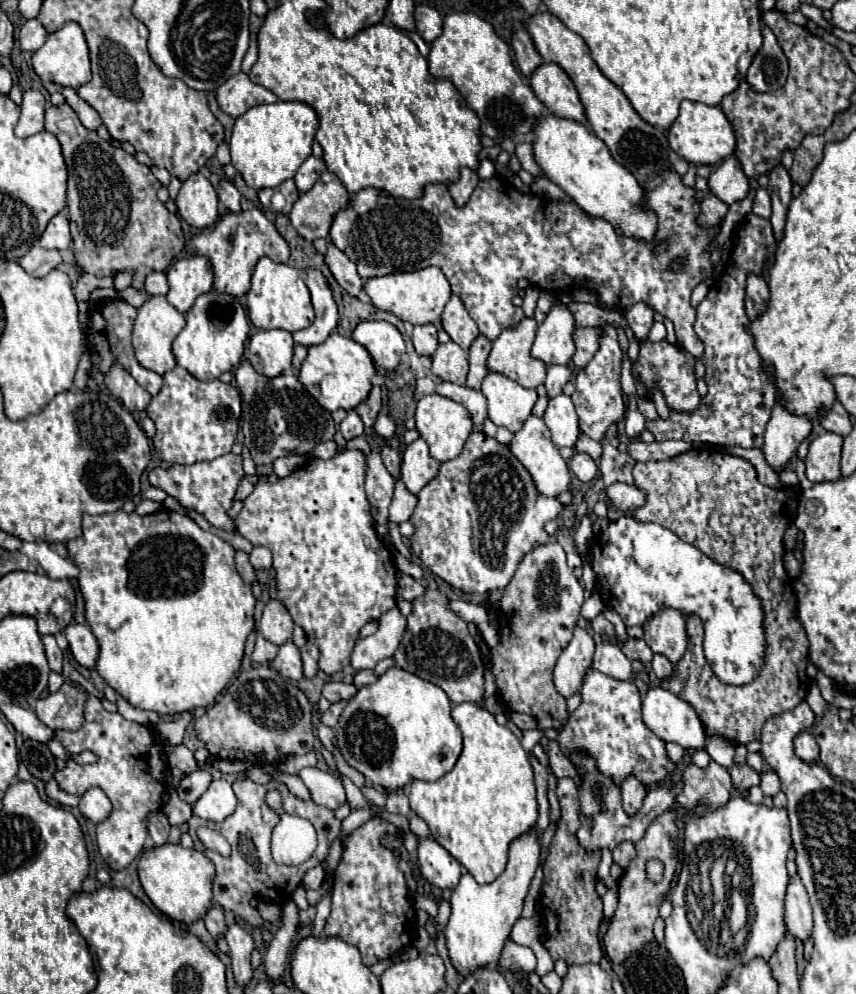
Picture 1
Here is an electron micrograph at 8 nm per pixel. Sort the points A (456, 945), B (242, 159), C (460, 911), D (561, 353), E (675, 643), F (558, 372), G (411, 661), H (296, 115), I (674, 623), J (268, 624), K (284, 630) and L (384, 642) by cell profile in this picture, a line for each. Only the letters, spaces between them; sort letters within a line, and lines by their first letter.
A C
B H
D
E I
F
G
J K
L

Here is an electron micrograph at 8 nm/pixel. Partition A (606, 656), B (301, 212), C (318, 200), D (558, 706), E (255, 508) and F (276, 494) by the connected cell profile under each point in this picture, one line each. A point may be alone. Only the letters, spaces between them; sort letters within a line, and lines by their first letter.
A
B C
D
E F

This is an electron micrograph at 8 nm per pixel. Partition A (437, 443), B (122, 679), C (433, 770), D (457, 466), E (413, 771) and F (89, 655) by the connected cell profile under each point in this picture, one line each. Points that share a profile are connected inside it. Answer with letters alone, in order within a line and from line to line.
A
B
C E
D
F

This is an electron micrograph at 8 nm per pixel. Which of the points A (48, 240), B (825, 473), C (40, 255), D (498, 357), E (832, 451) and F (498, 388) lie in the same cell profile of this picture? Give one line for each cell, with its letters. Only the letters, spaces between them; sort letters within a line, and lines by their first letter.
A
B E
C
D
F

